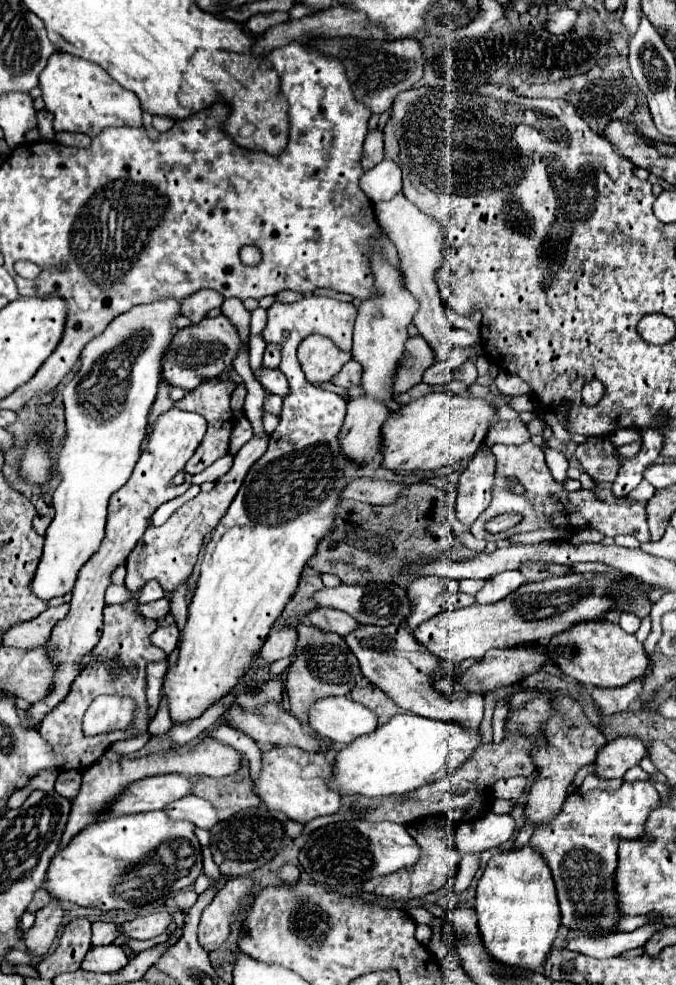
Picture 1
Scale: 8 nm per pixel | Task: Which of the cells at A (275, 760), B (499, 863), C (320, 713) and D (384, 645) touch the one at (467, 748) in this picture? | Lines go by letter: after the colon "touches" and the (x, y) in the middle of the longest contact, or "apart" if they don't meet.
A: touches (328, 781)
B: apart
C: touches (359, 736)
D: touches (441, 720)

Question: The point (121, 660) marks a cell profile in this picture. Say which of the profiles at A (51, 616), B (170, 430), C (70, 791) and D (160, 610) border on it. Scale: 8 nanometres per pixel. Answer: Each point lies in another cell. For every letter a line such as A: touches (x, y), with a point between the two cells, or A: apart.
A: apart
B: touches (63, 701)
C: touches (70, 770)
D: touches (145, 616)

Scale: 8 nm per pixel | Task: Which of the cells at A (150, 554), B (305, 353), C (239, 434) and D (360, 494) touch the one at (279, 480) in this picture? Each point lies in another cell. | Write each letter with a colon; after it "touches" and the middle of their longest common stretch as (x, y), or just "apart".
A: touches (241, 484)
B: touches (299, 361)
C: apart
D: touches (344, 486)

